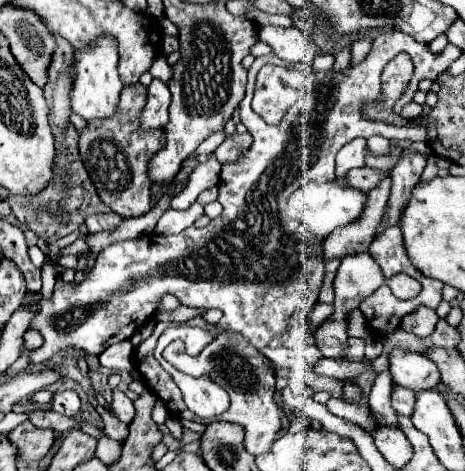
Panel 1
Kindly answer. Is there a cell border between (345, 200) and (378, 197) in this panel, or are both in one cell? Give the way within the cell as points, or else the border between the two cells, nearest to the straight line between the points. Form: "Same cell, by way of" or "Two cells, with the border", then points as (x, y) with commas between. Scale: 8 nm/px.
Two cells, with the border (324, 239), (331, 232), (334, 232), (334, 229), (345, 227), (362, 216), (362, 211), (366, 206), (367, 194)

